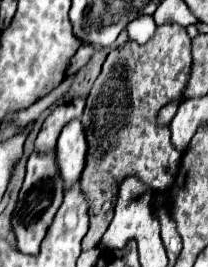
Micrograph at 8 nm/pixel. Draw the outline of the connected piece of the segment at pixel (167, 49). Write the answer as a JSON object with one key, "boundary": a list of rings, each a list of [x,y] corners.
{"boundary":[[[166,23],[156,29],[154,37],[146,45],[128,41],[124,47],[110,51],[110,55],[106,57],[106,61],[102,65],[102,73],[90,89],[90,95],[86,99],[86,109],[82,115],[82,125],[84,125],[88,147],[90,147],[88,157],[86,157],[86,169],[80,177],[82,191],[86,193],[86,197],[90,201],[90,229],[88,229],[86,237],[82,239],[84,251],[94,249],[98,245],[100,237],[104,235],[104,231],[108,229],[108,225],[114,217],[114,201],[118,195],[118,187],[126,177],[136,175],[142,181],[150,183],[150,187],[154,187],[154,191],[168,191],[170,185],[174,183],[174,175],[178,171],[182,153],[178,149],[174,149],[174,145],[170,141],[170,127],[160,125],[156,121],[156,115],[164,105],[184,101],[184,89],[188,85],[190,69],[192,69],[190,47],[192,47],[192,41],[190,41],[186,29],[182,25]]]}

